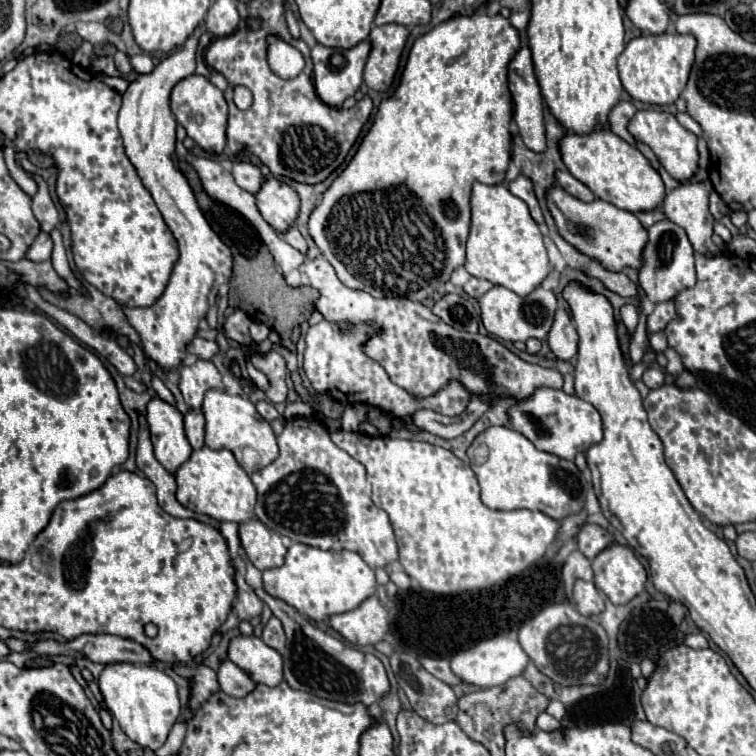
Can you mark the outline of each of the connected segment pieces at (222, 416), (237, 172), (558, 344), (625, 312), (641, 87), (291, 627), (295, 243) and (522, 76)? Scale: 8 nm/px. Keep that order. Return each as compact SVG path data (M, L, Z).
M208 390L204 394L202 412L206 416L206 446L232 450L238 464L248 474L262 470L264 466L278 458L276 434L272 432L270 424L264 418L260 418L254 404L246 396L230 396L228 392L222 390Z
M234 162L232 176L234 176L236 184L240 188L244 188L246 192L250 192L250 194L256 194L260 190L262 182L264 182L260 170L250 162Z
M564 308L556 310L556 318L548 334L548 344L550 344L550 350L560 360L572 360L578 352L578 334L576 334L572 318L568 316Z
M626 304L626 306L620 310L620 316L622 316L624 326L628 328L628 334L632 336L634 330L636 330L636 326L638 326L638 310L636 310L636 306Z
M642 34L642 36L630 40L626 44L626 50L618 58L618 72L620 72L620 80L622 80L624 90L634 100L640 100L644 104L658 104L658 106L674 104L678 100L680 92L684 90L690 68L694 64L694 48L696 48L696 40L690 34L660 34L660 36Z
M256 588L254 592L262 602L270 606L272 614L280 618L280 622L284 624L284 632L286 632L286 648L282 652L284 680L292 688L304 690L328 700L338 700L348 704L362 702L366 706L374 706L382 696L388 694L390 684L388 684L386 670L374 654L364 654L352 646L346 646L338 638L322 632L314 624L310 624L308 618L304 618L296 608L292 608L290 604L278 598L272 598L262 588Z
M290 228L286 234L282 234L284 236L284 240L292 246L292 248L296 248L298 252L302 252L304 256L306 256L306 252L308 252L308 244L306 244L306 240L302 238L302 234L298 232L298 228Z
M520 48L514 60L510 62L508 82L514 98L514 122L520 128L520 138L532 152L544 152L544 102L534 76L530 48Z

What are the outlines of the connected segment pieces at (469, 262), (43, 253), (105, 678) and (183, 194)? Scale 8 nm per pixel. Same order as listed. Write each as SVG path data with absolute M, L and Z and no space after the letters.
M474 182L472 226L466 242L464 268L472 276L506 286L518 296L530 294L550 272L550 262L538 224L530 216L526 202L514 196L504 184L488 186L482 182Z
M40 232L32 242L32 246L28 248L26 258L32 262L44 262L50 260L50 254L52 254L52 238L48 232Z
M116 662L116 664L108 664L102 670L98 684L106 708L112 712L112 716L118 720L120 728L126 732L130 740L150 750L158 750L166 742L174 722L180 716L178 688L176 682L166 672L154 666Z
M200 28L186 40L186 44L168 54L150 74L138 74L138 80L130 84L124 94L124 102L118 114L118 128L124 138L126 154L136 166L142 184L154 196L156 206L160 208L168 228L178 240L180 260L176 262L170 282L160 296L160 300L150 308L122 308L130 326L140 334L144 356L150 356L152 362L162 372L180 368L188 356L186 346L198 332L200 320L206 316L208 308L216 302L220 284L224 284L232 274L232 254L230 248L218 238L210 228L204 214L200 212L194 192L188 186L182 172L172 162L172 152L176 144L176 118L170 110L170 92L172 88L194 74L196 68L196 46L200 38Z

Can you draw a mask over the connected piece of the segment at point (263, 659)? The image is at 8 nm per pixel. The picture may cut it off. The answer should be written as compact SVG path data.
M238 636L230 642L228 658L254 682L278 686L282 680L282 656L256 636Z

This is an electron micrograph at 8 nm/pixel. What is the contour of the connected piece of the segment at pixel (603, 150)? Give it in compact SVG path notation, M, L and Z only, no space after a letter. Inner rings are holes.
M594 130L588 136L566 134L566 138L560 140L560 150L572 176L584 182L596 198L628 212L652 212L662 206L666 188L660 172L652 168L650 160L640 150L618 138L614 132Z

